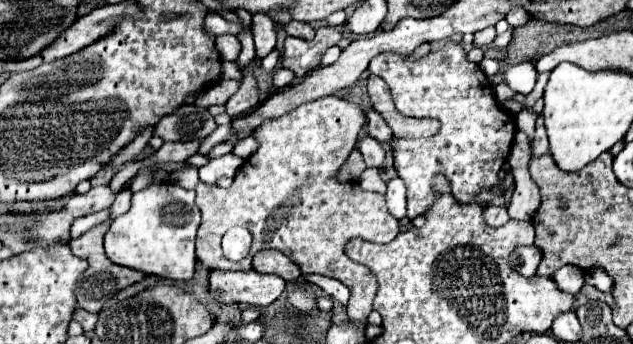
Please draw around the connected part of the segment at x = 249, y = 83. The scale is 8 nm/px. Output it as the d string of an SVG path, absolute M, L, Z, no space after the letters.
M256 58L249 65L244 65L243 67L237 63L236 65L243 74L243 81L241 81L237 93L225 105L227 107L227 113L231 117L239 117L239 115L255 109L257 103L259 103L259 89L257 89L252 68L260 67L261 59Z

